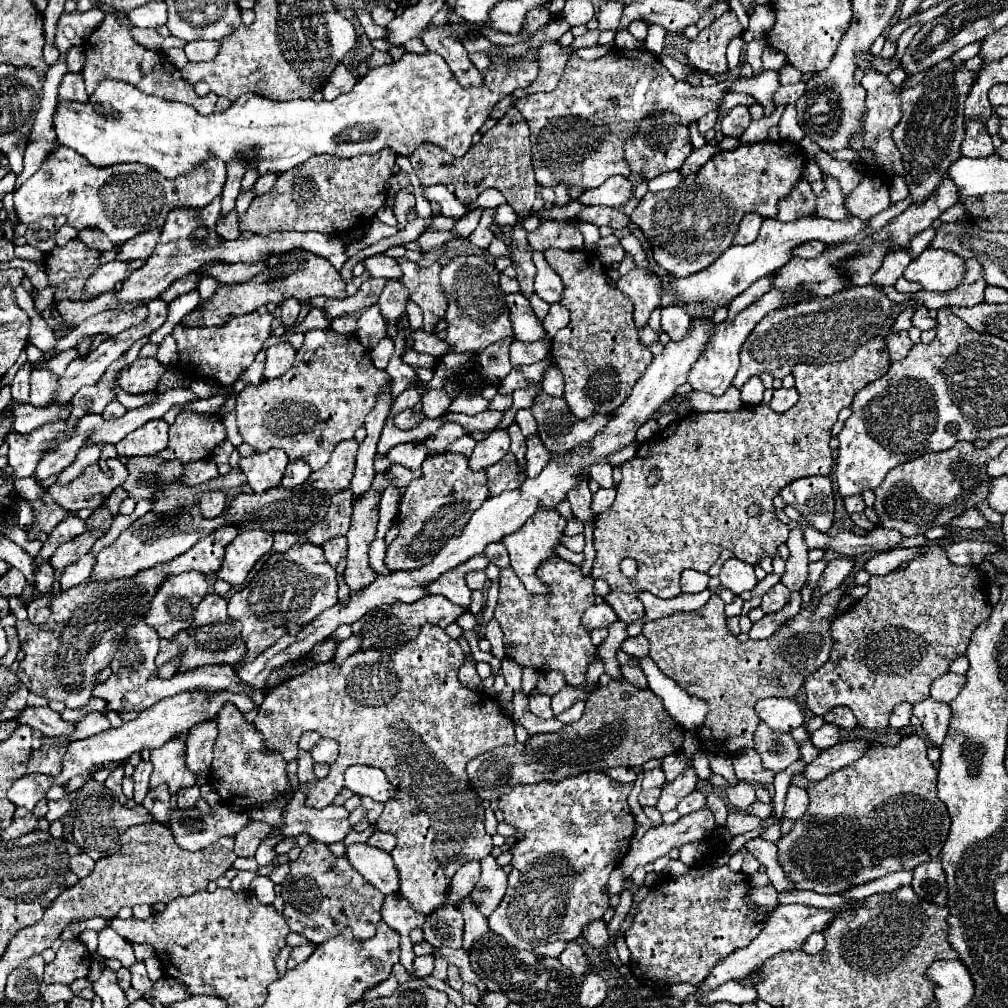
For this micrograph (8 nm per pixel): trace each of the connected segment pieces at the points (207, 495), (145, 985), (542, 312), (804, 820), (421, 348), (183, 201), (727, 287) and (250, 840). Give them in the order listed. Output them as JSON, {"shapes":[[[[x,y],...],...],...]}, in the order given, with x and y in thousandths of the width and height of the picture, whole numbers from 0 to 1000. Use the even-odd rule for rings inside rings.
{"shapes":[[[[201,487],[197,501],[199,501],[201,513],[205,513],[205,515],[217,513],[225,505],[225,491],[219,487]]],[[[134,955],[130,959],[130,979],[134,983],[140,983],[140,985],[146,985],[146,983],[152,981],[152,973],[146,969],[146,963],[144,963],[142,955]]],[[[529,291],[529,293],[525,295],[525,301],[527,301],[529,309],[533,311],[533,314],[537,314],[537,316],[539,316],[539,314],[545,311],[545,305],[547,305],[547,303],[545,303],[543,299],[539,299],[533,291]]],[[[910,729],[896,731],[890,741],[868,739],[844,759],[820,769],[813,777],[799,781],[804,792],[799,809],[789,814],[787,822],[769,836],[773,858],[789,882],[803,882],[822,888],[868,874],[886,864],[908,862],[910,858],[928,852],[939,832],[943,813],[936,795],[930,791],[930,763],[920,753],[918,735]]],[[[398,313],[398,314],[394,316],[394,322],[398,322],[398,324],[402,326],[404,334],[410,336],[410,346],[412,346],[412,348],[416,348],[416,350],[426,350],[426,352],[430,352],[430,354],[438,354],[439,350],[443,350],[443,340],[438,338],[438,336],[434,336],[430,330],[424,330],[424,328],[420,328],[420,326],[410,328],[408,322],[406,322],[404,313]]],[[[59,144],[41,164],[41,168],[29,176],[19,189],[15,191],[15,207],[17,215],[25,223],[39,221],[45,215],[66,215],[66,223],[80,227],[98,227],[102,229],[114,243],[134,235],[136,231],[158,227],[168,213],[168,209],[176,205],[201,207],[213,195],[219,193],[223,184],[223,162],[209,160],[205,168],[197,168],[197,172],[188,172],[186,176],[178,176],[178,180],[166,180],[158,176],[152,168],[144,164],[110,164],[110,166],[92,166],[86,158],[78,156],[72,148]]],[[[811,213],[795,215],[795,217],[785,219],[785,221],[777,221],[777,219],[771,219],[771,217],[759,217],[757,223],[755,223],[753,235],[747,241],[743,241],[743,243],[725,243],[701,267],[697,267],[693,271],[688,271],[684,275],[662,273],[660,281],[680,301],[680,305],[684,309],[688,309],[691,305],[707,307],[707,305],[725,301],[727,295],[735,293],[745,281],[749,281],[751,277],[755,277],[761,271],[767,271],[769,267],[777,265],[785,257],[789,245],[793,245],[801,239],[807,239],[807,237],[816,239],[820,243],[838,241],[838,239],[850,235],[860,225],[862,225],[862,219],[856,219],[848,213],[842,213],[840,217],[834,217],[834,219],[826,219],[826,217],[818,217],[818,215],[811,215]]],[[[249,814],[245,822],[241,822],[235,830],[233,830],[233,848],[235,850],[251,850],[257,836],[267,828],[269,820],[265,816],[255,816]]]]}

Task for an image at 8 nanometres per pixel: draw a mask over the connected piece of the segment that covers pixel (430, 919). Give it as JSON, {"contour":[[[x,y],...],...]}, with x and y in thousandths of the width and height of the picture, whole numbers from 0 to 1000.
{"contour":[[[449,898],[438,900],[422,910],[420,926],[424,936],[428,936],[430,939],[455,941],[459,930],[459,906]]]}

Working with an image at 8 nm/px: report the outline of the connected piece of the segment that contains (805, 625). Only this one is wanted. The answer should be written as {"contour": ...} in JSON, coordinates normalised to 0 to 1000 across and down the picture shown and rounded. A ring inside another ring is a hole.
{"contour":[[[838,580],[826,584],[820,588],[814,596],[813,602],[807,604],[803,600],[801,604],[793,606],[787,614],[783,614],[773,626],[769,626],[763,634],[757,636],[739,636],[735,638],[729,630],[719,620],[719,598],[715,596],[713,590],[705,590],[701,600],[697,600],[691,606],[674,606],[664,612],[648,614],[638,620],[638,630],[646,638],[646,652],[652,658],[652,662],[666,674],[670,674],[682,688],[695,691],[703,697],[703,707],[699,711],[697,723],[695,723],[695,741],[703,747],[715,747],[715,749],[729,749],[735,743],[747,741],[747,727],[751,723],[753,713],[749,711],[747,699],[749,695],[757,691],[789,691],[789,688],[797,682],[797,676],[811,666],[820,654],[824,646],[824,630],[822,630],[822,620],[828,614],[830,608],[830,598],[836,590]]]}

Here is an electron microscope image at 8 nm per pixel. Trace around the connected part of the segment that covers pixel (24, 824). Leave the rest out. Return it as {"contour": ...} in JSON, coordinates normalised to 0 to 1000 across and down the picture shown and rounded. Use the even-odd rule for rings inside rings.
{"contour":[[[17,803],[13,809],[13,816],[1,824],[1,832],[9,834],[9,832],[17,832],[23,826],[29,826],[31,822],[37,822],[37,809],[35,805],[25,805],[25,803]]]}

